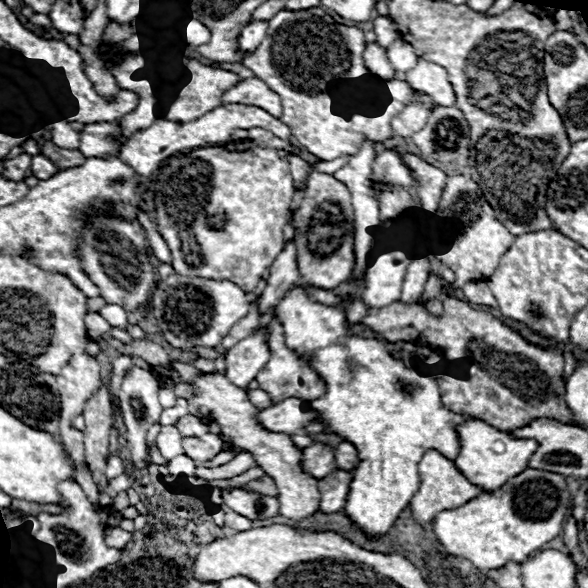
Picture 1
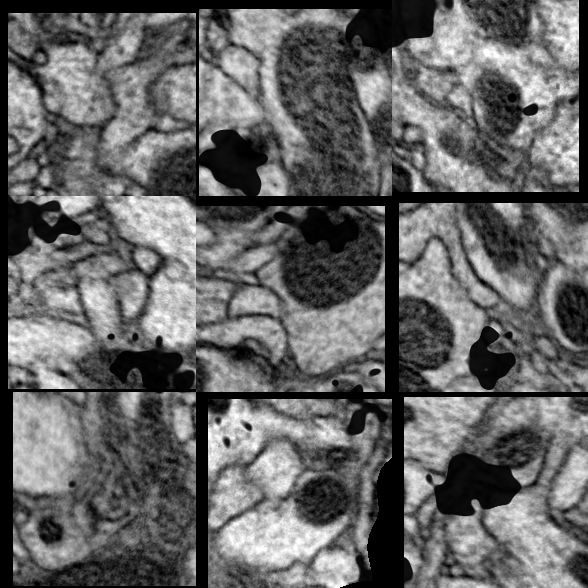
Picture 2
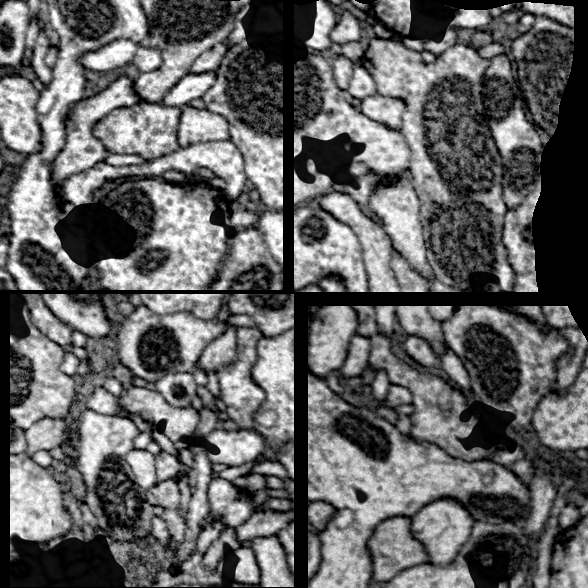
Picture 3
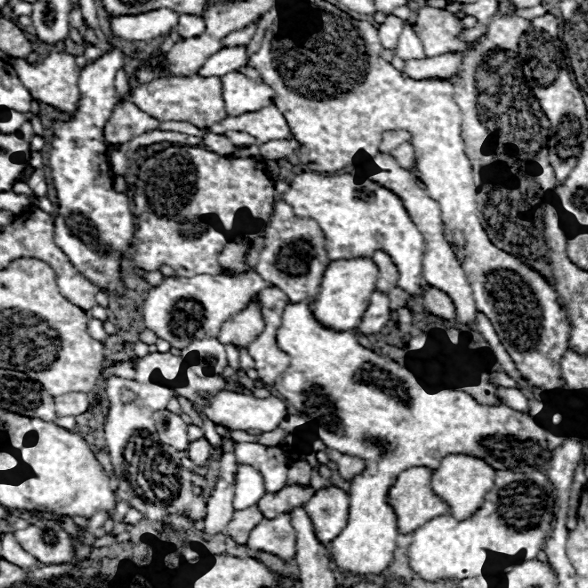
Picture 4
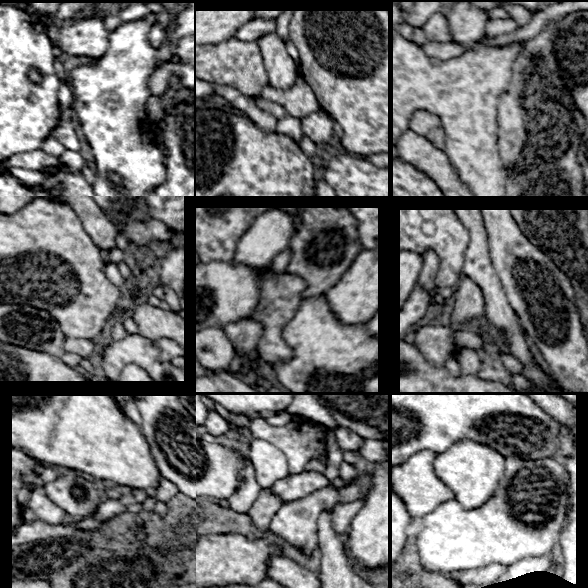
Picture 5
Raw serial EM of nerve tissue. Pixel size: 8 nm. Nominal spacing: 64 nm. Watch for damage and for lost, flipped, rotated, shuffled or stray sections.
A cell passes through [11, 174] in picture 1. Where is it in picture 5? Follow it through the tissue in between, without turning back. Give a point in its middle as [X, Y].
[36, 159]

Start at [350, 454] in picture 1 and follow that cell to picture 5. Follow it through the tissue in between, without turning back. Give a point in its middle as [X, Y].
[373, 450]

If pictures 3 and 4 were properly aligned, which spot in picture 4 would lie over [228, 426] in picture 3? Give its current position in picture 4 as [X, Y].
[258, 390]

